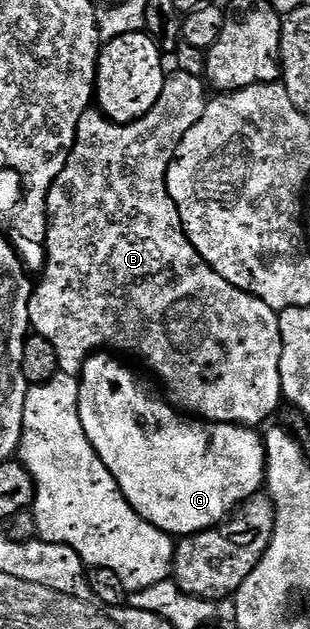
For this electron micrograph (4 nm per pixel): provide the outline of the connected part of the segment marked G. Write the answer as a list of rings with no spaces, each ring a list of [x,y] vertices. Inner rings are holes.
[[[97,352],[91,358],[87,358],[84,366],[80,369],[78,381],[80,383],[80,419],[82,428],[90,440],[90,444],[98,452],[102,464],[114,476],[118,488],[126,496],[126,500],[150,524],[154,524],[159,530],[173,536],[187,536],[196,534],[199,530],[210,530],[214,526],[219,526],[240,503],[251,498],[265,485],[266,463],[264,460],[264,440],[255,429],[247,426],[231,426],[225,422],[206,422],[203,420],[193,420],[185,416],[175,405],[163,402],[160,398],[155,398],[146,387],[140,383],[140,378],[128,366],[123,366],[120,362],[115,362],[113,355],[108,352]]]

